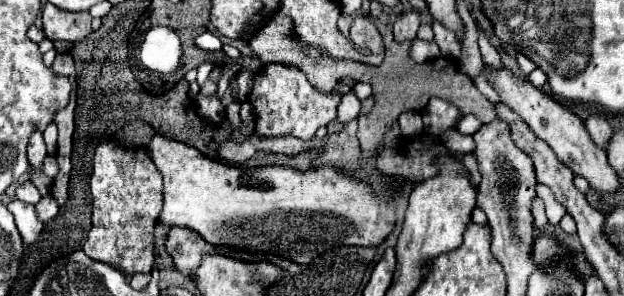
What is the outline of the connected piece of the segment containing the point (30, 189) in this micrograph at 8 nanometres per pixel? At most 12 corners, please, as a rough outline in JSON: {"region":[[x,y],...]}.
{"region":[[30,180],[18,184],[16,200],[26,204],[40,202],[36,186]]}

